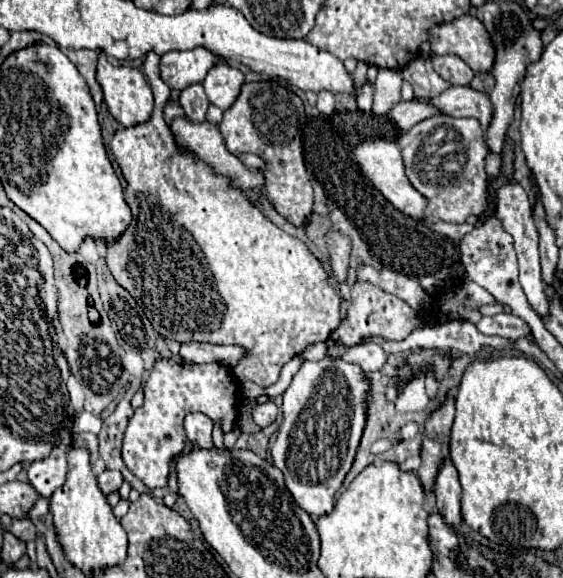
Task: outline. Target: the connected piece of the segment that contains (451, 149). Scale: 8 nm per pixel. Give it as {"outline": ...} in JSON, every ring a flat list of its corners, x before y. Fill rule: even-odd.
{"outline":[[433,115,417,123,397,139,405,173,411,185,427,199,425,215,447,223,465,223,471,215,483,215,491,207,489,177,485,173,485,137,477,119]]}

